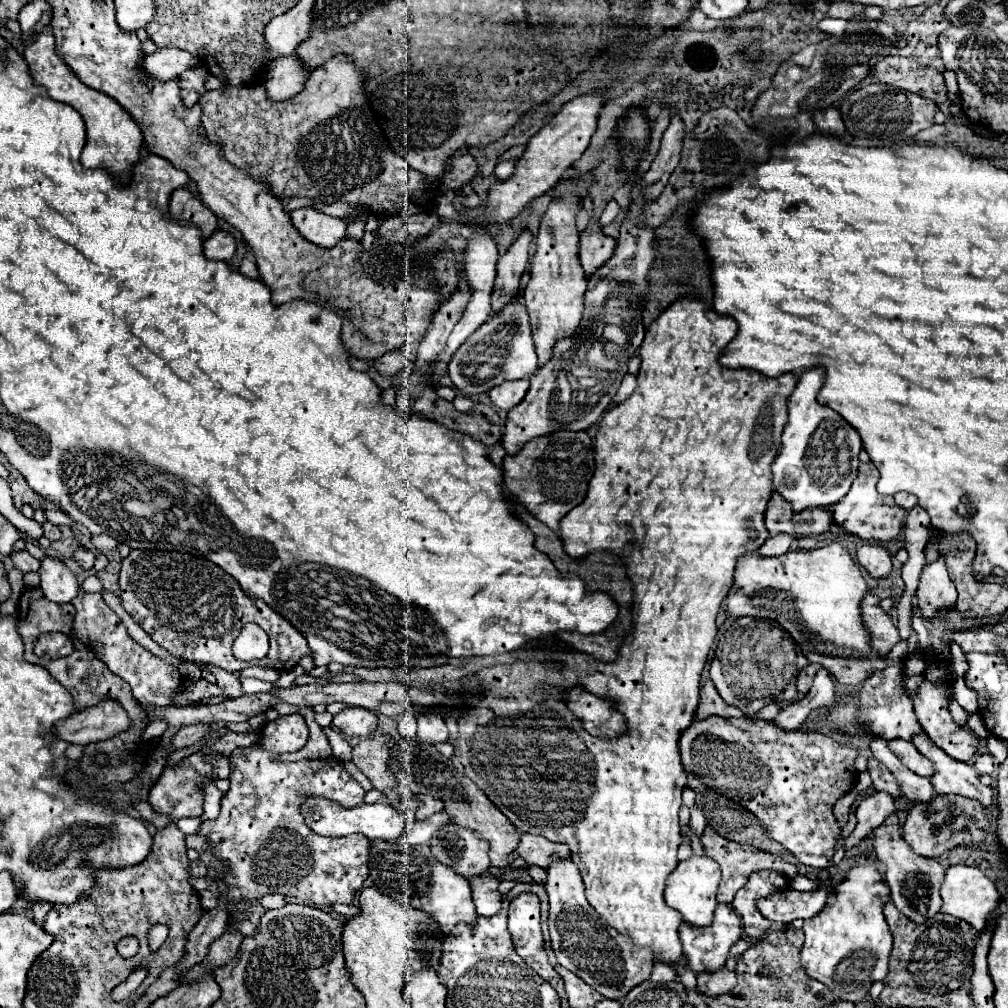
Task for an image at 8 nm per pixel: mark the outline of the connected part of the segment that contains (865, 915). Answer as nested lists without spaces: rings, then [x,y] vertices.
[[[856,864],[848,870],[846,878],[832,886],[832,896],[828,896],[828,904],[824,912],[816,914],[812,920],[804,920],[806,942],[802,946],[802,966],[808,976],[826,984],[836,998],[846,1002],[862,1002],[870,990],[870,986],[878,980],[884,980],[888,974],[888,958],[892,950],[892,934],[888,930],[884,918],[884,906],[890,901],[890,889],[882,880],[876,864]]]

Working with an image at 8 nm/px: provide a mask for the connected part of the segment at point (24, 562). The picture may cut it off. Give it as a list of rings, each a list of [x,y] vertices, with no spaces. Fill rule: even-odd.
[[[26,550],[18,552],[18,554],[12,554],[12,562],[14,562],[14,568],[20,570],[22,574],[28,574],[28,572],[36,572],[40,568],[40,560],[32,558]]]

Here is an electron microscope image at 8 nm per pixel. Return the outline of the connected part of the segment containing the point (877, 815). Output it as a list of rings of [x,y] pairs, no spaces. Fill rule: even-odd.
[[[876,792],[874,796],[864,798],[856,810],[858,824],[852,830],[852,834],[844,840],[844,850],[858,846],[894,810],[896,810],[896,800],[892,796],[888,796],[888,792]]]

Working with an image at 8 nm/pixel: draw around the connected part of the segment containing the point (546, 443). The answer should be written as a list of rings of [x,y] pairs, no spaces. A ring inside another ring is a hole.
[[[554,432],[554,436],[536,438],[516,454],[504,458],[504,486],[514,494],[528,512],[558,532],[558,522],[584,496],[594,472],[594,444],[588,432]]]

